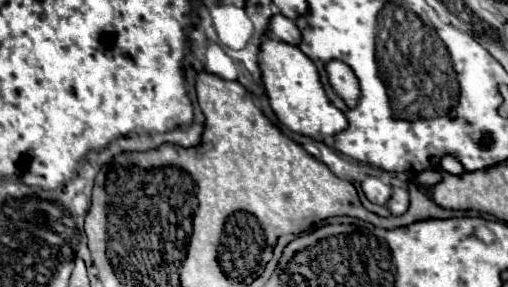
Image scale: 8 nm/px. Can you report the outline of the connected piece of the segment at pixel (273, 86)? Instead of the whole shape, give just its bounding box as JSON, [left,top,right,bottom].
[260,37,348,141]

